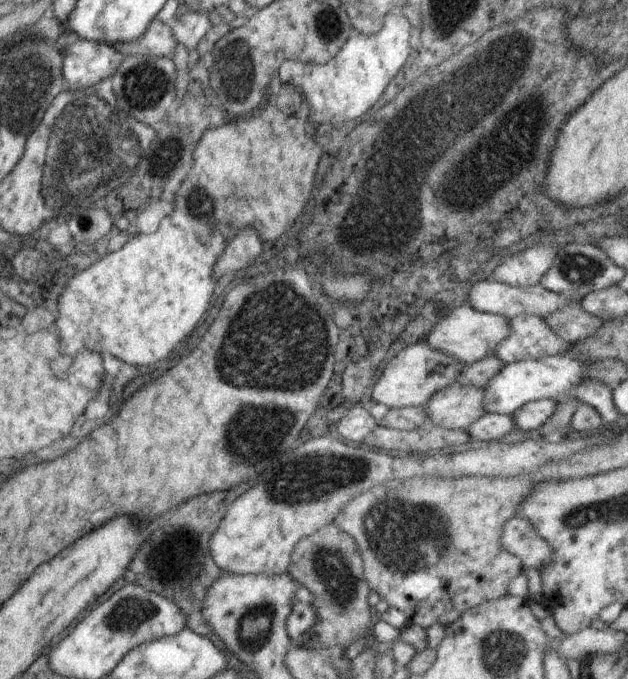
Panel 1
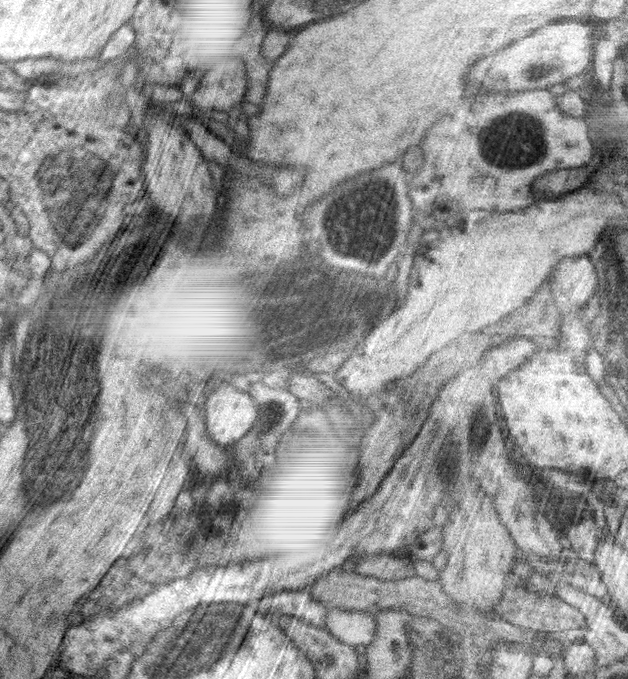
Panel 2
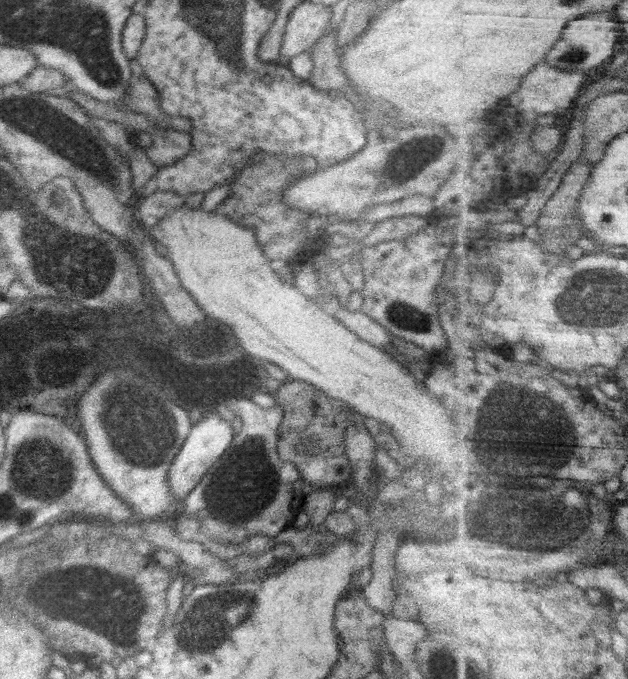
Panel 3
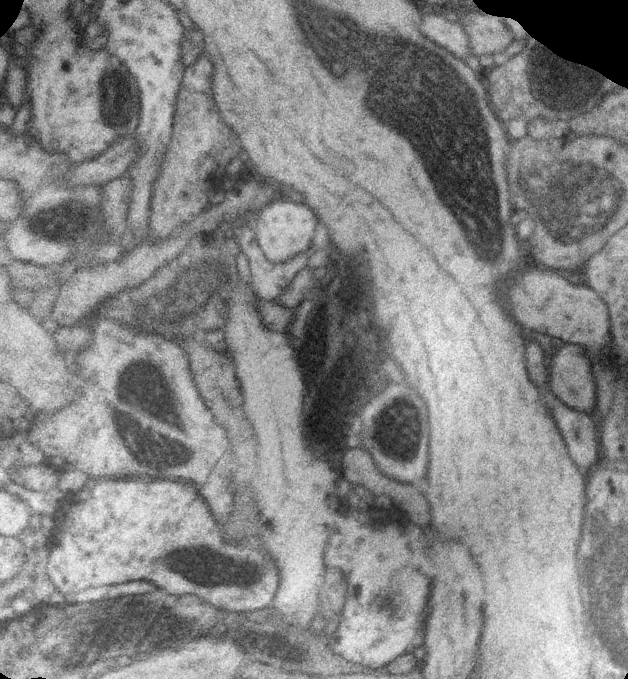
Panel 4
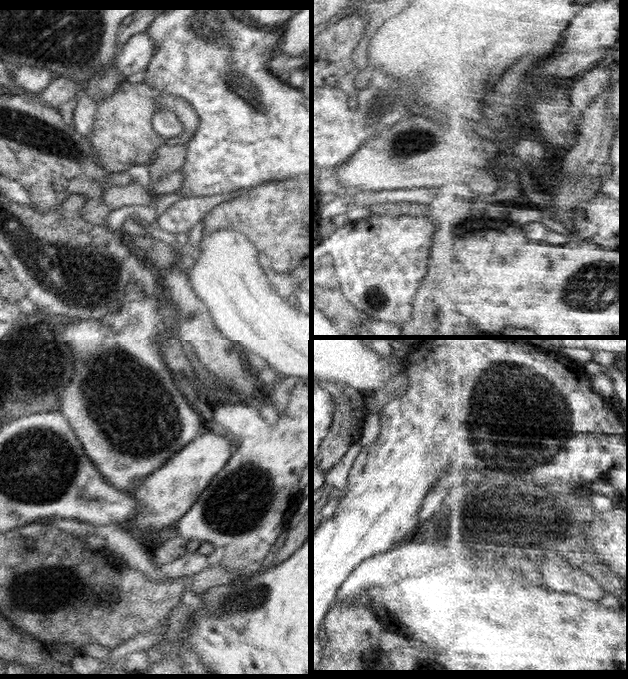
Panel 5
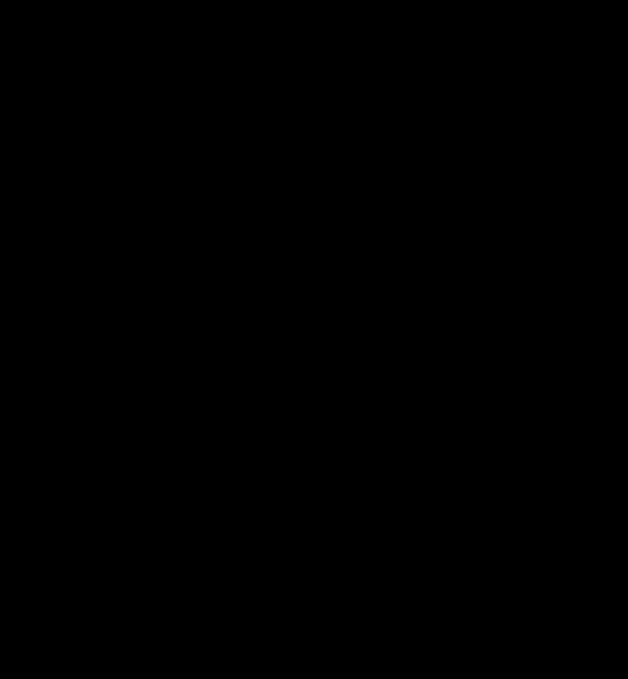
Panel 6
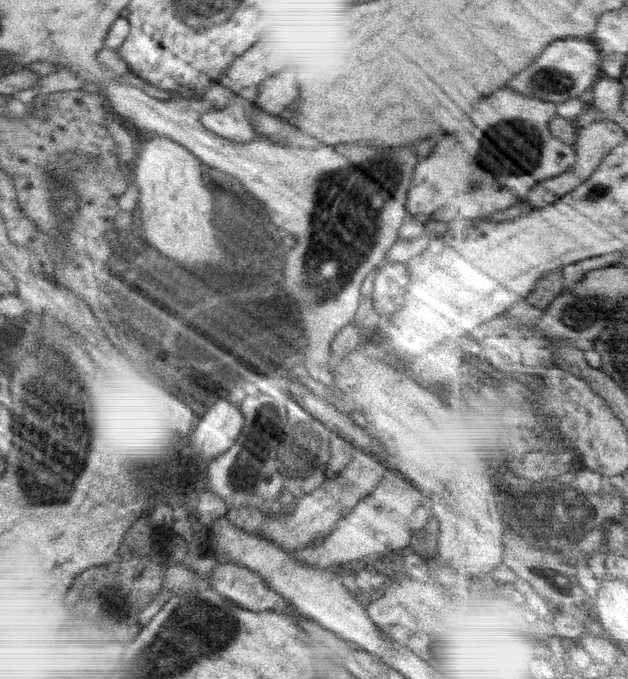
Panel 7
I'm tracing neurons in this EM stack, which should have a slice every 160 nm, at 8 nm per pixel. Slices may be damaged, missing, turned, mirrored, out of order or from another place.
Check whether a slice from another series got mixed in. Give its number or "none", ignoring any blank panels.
1

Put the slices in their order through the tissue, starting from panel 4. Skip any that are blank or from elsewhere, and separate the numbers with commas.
4, 2, 7, 3, 5

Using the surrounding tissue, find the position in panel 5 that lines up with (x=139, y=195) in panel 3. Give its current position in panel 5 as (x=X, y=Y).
(x=146, y=204)

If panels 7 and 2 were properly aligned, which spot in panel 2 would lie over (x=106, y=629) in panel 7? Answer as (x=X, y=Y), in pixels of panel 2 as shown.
(x=113, y=627)

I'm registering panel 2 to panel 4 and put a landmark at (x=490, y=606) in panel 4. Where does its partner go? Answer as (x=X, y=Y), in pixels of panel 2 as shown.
(x=460, y=56)

